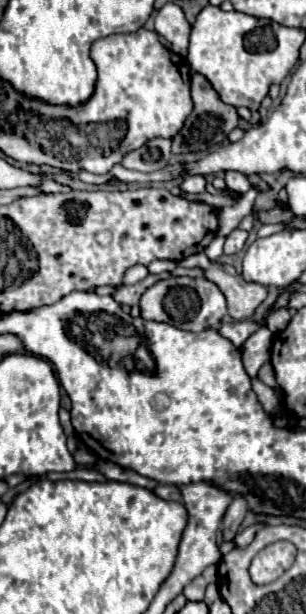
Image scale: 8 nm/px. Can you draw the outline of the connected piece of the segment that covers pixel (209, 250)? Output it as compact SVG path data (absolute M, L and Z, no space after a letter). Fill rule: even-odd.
M215 235L212 242L205 248L204 252L211 261L215 261L223 255L223 245L226 238Z

